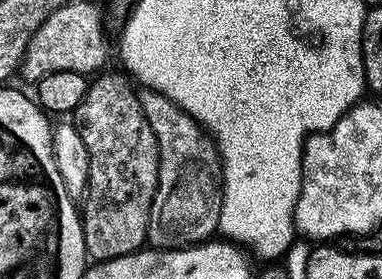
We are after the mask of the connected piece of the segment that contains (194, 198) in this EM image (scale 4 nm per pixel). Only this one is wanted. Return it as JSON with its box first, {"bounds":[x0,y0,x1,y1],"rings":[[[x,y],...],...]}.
{"bounds":[138,90,222,252],"rings":[[[142,90],[138,101],[156,134],[158,185],[152,198],[146,244],[167,252],[205,244],[218,232],[222,205],[222,158],[209,132],[164,94]]]}

